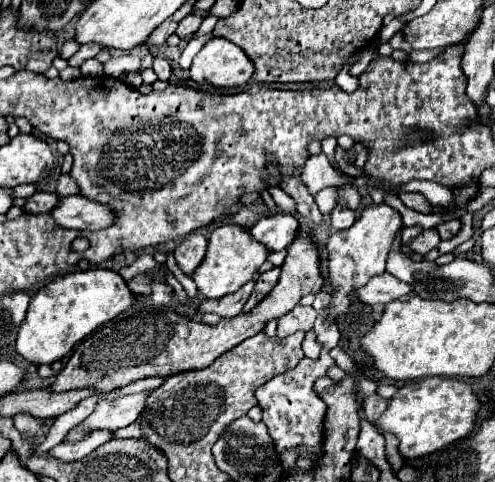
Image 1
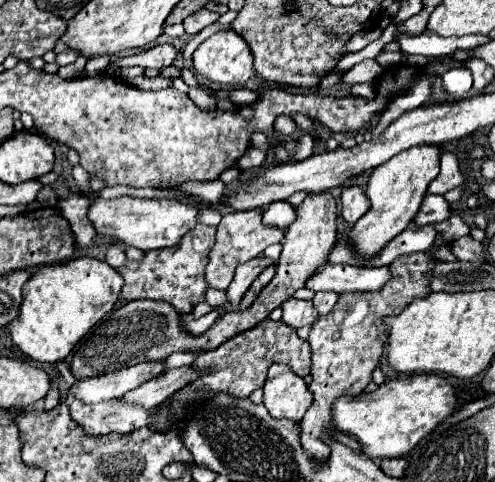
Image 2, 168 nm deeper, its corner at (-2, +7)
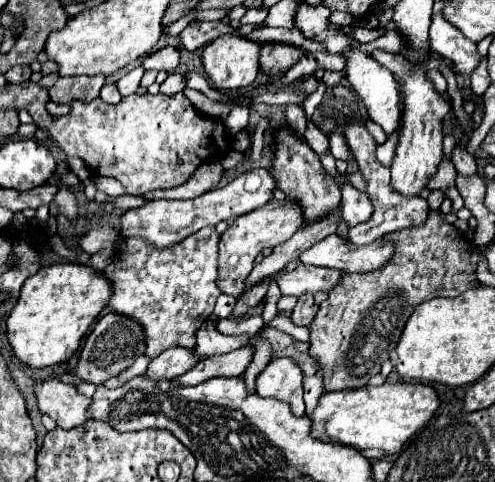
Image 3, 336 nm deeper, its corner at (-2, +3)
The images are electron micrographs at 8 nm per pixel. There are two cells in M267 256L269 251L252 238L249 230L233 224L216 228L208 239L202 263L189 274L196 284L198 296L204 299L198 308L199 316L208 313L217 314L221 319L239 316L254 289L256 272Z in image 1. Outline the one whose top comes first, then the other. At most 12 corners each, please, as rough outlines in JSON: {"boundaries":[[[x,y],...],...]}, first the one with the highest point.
{"boundaries":[[[216,228],[190,278],[218,299],[257,277],[269,251],[250,231]],[[250,280],[238,292],[218,299],[204,299],[199,316],[217,314],[221,319],[234,318],[255,286]]]}

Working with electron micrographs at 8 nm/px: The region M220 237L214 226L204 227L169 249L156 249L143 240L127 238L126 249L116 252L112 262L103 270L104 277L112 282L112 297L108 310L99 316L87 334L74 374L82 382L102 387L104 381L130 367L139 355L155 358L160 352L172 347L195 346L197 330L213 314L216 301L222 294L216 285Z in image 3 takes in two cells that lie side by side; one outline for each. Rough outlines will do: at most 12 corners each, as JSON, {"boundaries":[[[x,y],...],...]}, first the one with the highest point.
{"boundaries":[[[220,237],[169,249],[127,238],[103,270],[108,311],[145,355],[195,346],[222,294]],[[106,310],[74,374],[102,387],[145,354],[141,323]]]}

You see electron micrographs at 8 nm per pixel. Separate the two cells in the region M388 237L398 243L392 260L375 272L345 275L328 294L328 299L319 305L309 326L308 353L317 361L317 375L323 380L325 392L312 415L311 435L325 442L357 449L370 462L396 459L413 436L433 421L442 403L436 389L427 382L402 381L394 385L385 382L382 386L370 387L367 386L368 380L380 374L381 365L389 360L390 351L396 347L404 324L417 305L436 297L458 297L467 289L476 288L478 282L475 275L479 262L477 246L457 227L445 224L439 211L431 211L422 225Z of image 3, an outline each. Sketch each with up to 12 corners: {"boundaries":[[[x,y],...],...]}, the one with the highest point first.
{"boundaries":[[[439,211],[383,269],[347,274],[309,326],[325,393],[380,374],[414,308],[477,287]],[[427,382],[331,391],[314,437],[394,460],[432,422]]]}

